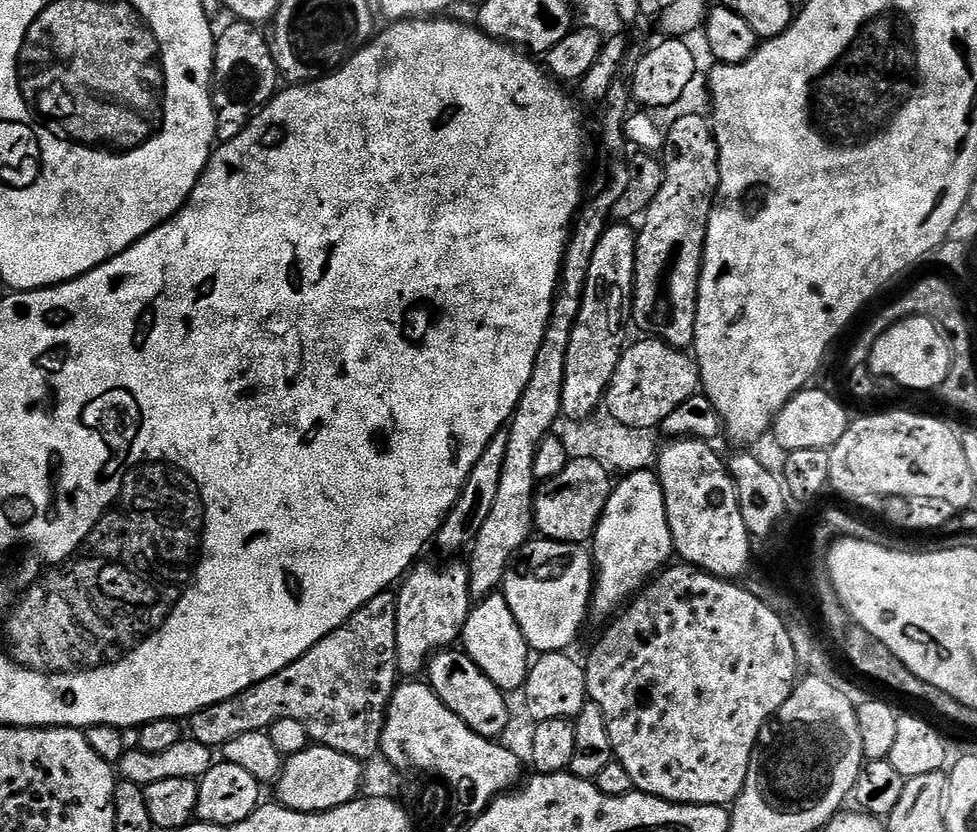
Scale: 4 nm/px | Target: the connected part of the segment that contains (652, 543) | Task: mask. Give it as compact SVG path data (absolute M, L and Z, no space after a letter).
M652 470L632 472L620 481L613 487L610 498L606 502L606 510L596 527L594 537L594 545L596 544L594 591L590 612L593 617L597 616L600 620L605 619L604 621L607 621L625 602L631 601L671 561L668 559L673 559L674 556L670 522L666 512L666 498L660 485L659 475Z

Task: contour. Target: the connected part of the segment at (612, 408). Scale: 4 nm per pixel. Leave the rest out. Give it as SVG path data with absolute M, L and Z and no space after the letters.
M640 339L644 340L638 341L637 344L629 343L625 347L622 358L618 362L618 370L614 370L614 378L610 382L606 397L606 412L622 426L656 430L663 425L666 418L670 418L670 414L674 414L674 410L678 410L678 406L682 406L682 402L686 402L686 398L697 395L701 391L700 366L685 349L670 346L664 340Z

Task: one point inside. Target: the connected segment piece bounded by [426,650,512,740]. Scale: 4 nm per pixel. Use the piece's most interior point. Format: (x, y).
(458, 681)

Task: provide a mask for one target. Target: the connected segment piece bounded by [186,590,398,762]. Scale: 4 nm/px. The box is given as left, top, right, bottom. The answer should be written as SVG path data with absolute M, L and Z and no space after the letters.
M389 590L370 598L370 602L359 608L341 628L322 638L322 642L302 654L302 658L278 670L278 674L250 686L234 698L226 698L226 702L214 702L214 706L206 706L187 717L186 728L187 731L188 728L192 731L189 732L191 739L202 742L202 746L207 748L220 750L226 742L230 742L230 738L238 738L238 734L263 732L282 718L294 718L294 722L300 722L308 731L309 741L315 742L319 747L338 750L342 754L350 754L355 760L368 762L372 755L380 752L388 704L398 687L397 630L396 592Z

